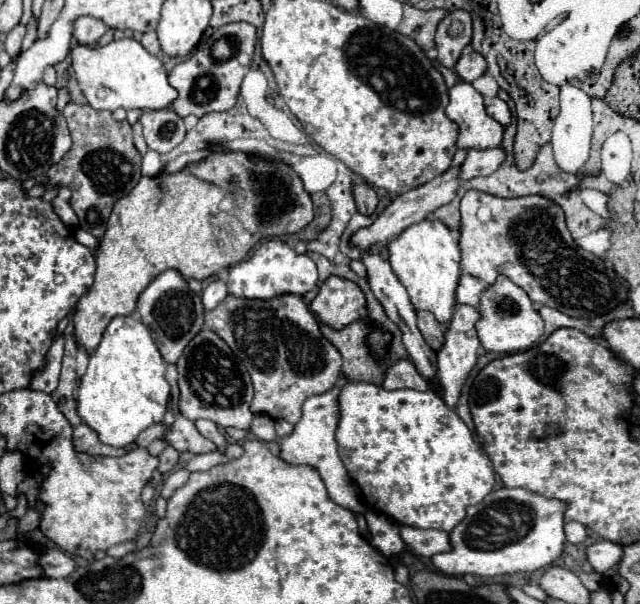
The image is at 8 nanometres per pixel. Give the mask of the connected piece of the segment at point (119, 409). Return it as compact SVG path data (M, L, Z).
M137 316L113 318L79 382L77 410L81 420L97 432L103 444L115 448L131 444L147 426L163 422L169 396L171 408L177 408L177 366L167 366L167 378L165 366L167 364L151 338L151 330L147 330Z

